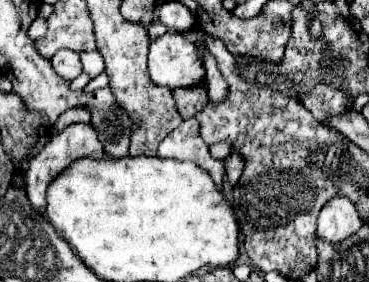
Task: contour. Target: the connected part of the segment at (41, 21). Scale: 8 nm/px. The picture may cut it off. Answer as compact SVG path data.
M39 16L39 18L31 24L29 34L31 34L31 38L33 38L33 40L39 40L41 36L45 36L45 34L47 34L47 20Z

